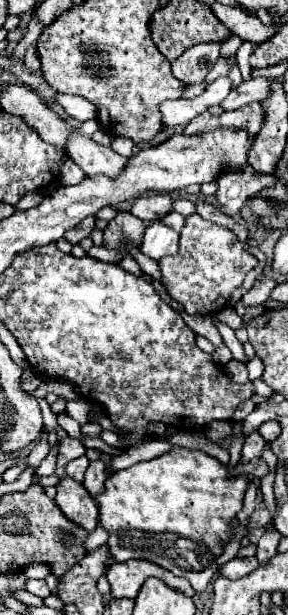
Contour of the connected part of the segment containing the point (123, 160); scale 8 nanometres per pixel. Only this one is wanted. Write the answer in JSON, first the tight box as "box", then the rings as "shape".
{"box":[66,135,128,175],"shape":[[[74,135],[70,143],[66,143],[68,157],[82,167],[86,175],[118,175],[122,173],[122,167],[128,163],[128,157],[118,155],[112,151],[112,147],[102,147],[92,141],[92,137],[86,135]]]}

